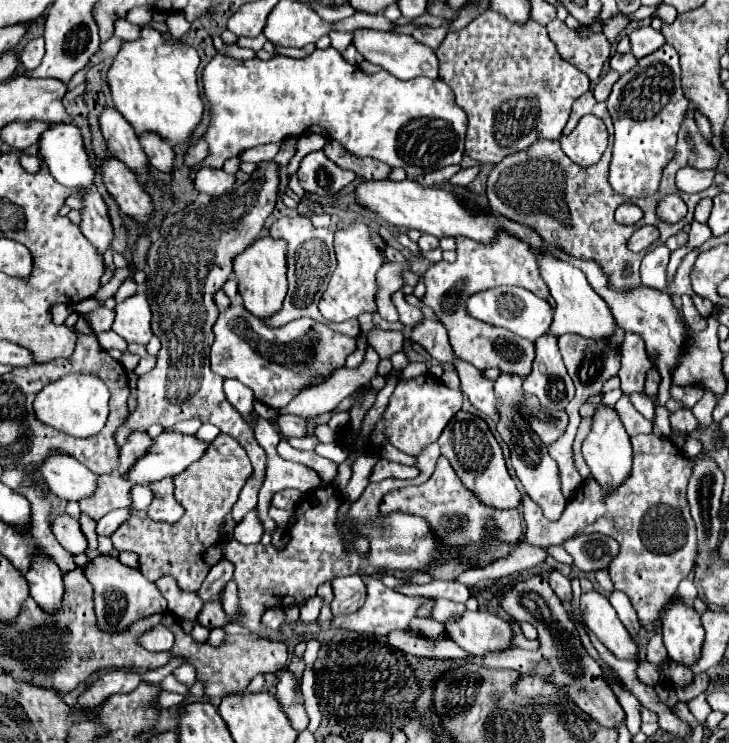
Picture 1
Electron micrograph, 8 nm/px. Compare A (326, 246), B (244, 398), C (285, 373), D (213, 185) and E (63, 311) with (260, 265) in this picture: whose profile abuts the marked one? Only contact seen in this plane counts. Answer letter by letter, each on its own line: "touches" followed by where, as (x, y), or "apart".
A: touches (285, 273)
B: apart
C: touches (249, 311)
D: apart
E: apart

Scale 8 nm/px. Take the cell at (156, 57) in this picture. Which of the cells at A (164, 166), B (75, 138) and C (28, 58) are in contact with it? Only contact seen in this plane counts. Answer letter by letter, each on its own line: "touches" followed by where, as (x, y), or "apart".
A: touches (158, 138)
B: apart
C: apart

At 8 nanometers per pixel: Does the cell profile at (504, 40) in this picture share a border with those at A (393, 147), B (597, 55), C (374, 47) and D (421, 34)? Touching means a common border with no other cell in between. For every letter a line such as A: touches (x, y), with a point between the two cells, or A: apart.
A: touches (459, 107)
B: touches (566, 59)
C: touches (438, 62)
D: touches (441, 40)

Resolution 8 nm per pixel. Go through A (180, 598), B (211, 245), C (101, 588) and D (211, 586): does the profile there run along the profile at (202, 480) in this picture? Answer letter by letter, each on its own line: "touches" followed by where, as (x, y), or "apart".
A: touches (177, 583)
B: touches (250, 462)
C: touches (144, 575)
D: touches (204, 579)

